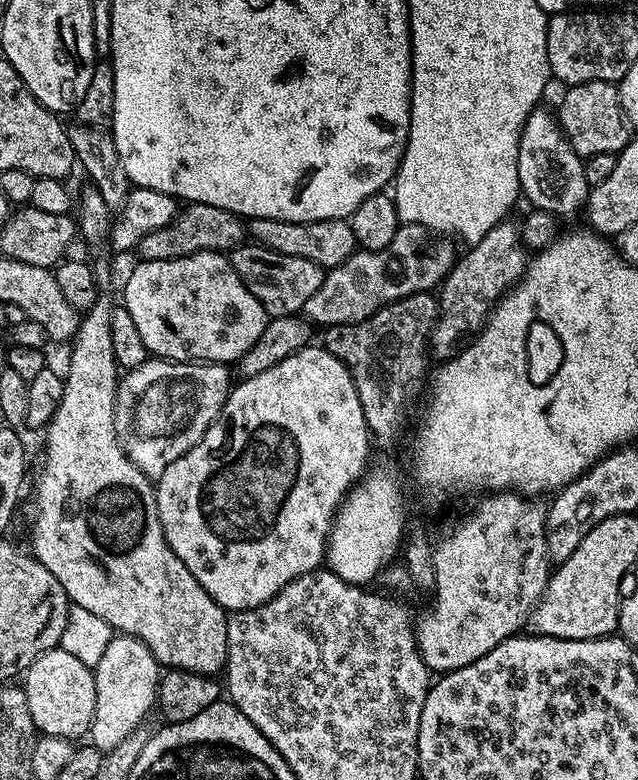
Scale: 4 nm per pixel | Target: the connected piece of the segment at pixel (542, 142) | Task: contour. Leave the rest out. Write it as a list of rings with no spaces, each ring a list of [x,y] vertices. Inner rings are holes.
[[[544,106],[536,107],[530,118],[526,118],[526,126],[520,135],[518,146],[518,178],[523,199],[528,199],[532,208],[541,208],[557,218],[563,218],[585,207],[590,185],[584,177],[584,160],[570,146],[564,131],[560,129],[557,117],[553,113],[551,116]]]

